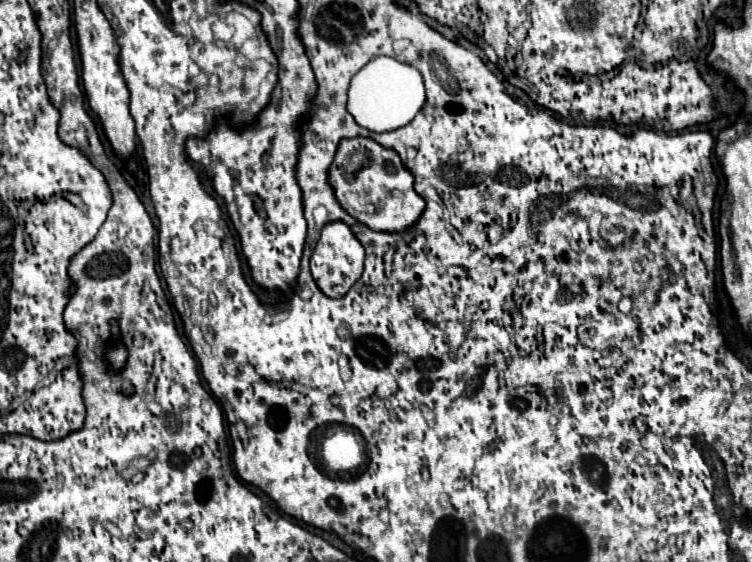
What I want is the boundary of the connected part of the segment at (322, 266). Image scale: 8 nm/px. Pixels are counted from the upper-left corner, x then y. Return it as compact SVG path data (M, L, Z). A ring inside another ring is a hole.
M329 222L323 228L321 238L319 238L319 242L317 242L315 250L313 250L311 274L313 274L319 290L325 296L329 296L329 298L343 298L349 292L349 288L363 274L363 260L365 260L365 250L363 250L361 242L353 236L349 226L345 222Z

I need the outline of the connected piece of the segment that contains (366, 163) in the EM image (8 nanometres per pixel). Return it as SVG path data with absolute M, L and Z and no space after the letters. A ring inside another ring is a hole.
M371 138L341 140L327 174L341 208L375 232L405 232L423 214L423 196L415 192L415 178L403 168L399 154Z

